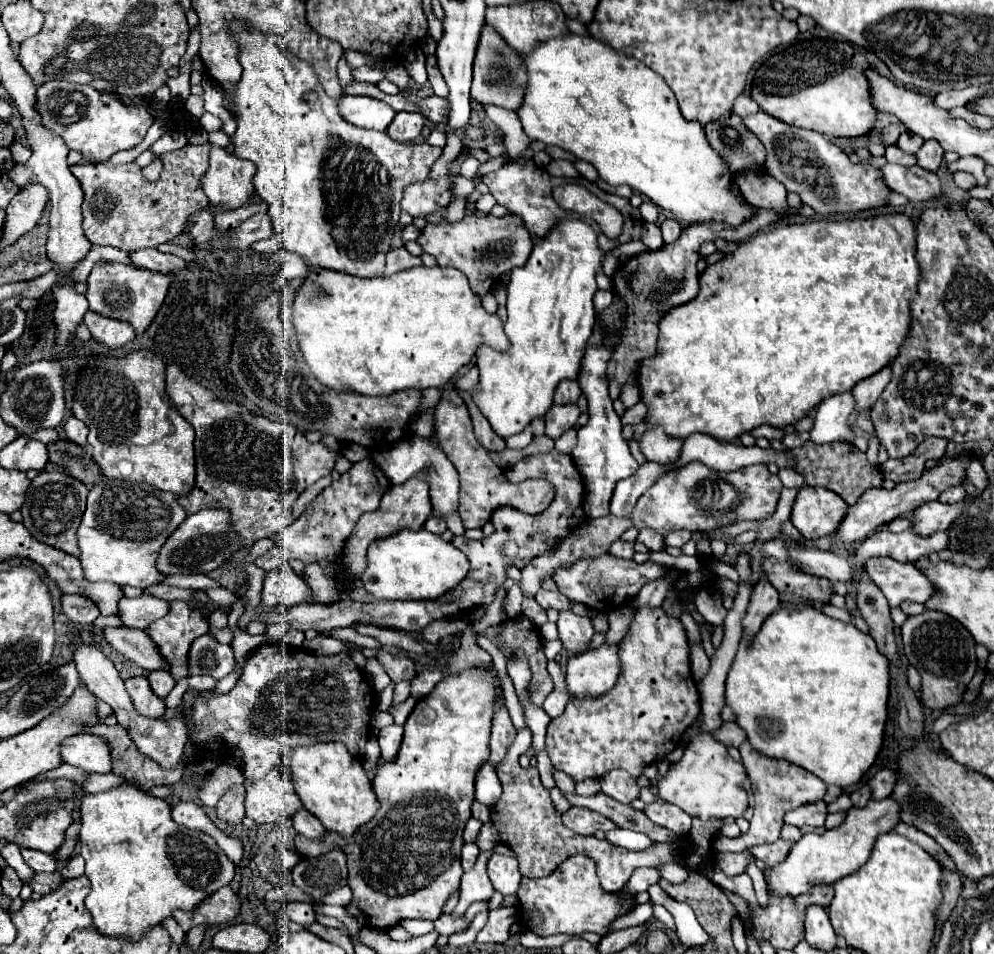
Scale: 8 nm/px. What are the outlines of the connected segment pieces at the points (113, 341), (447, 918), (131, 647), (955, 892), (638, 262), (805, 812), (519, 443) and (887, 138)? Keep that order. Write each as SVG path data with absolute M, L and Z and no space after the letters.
M86 312L84 324L92 332L92 338L100 344L108 346L110 350L120 350L128 342L134 340L136 332L130 324L122 324L120 320L110 320L106 316L98 316L96 312Z
M442 914L434 924L436 924L436 930L438 930L440 934L444 934L444 936L450 936L450 934L454 934L454 932L460 932L460 930L468 928L468 922L464 922L464 920L454 920L450 914Z
M104 628L106 642L122 652L128 660L138 664L144 670L158 670L166 668L166 660L158 656L158 648L154 648L154 642L144 630L138 628Z
M942 866L942 876L940 876L940 886L942 886L942 894L944 894L944 902L940 906L940 914L938 914L938 922L936 926L940 928L942 922L950 916L952 908L956 906L956 900L960 896L960 890L962 890L962 878L958 872L954 870L948 870Z
M692 224L682 236L658 252L648 252L630 258L624 266L618 268L612 278L616 294L626 304L626 320L620 332L612 360L608 362L608 378L616 378L620 386L624 382L636 380L638 364L644 358L656 354L658 340L658 322L674 306L686 304L698 296L698 270L696 262L700 260L698 248L704 240L714 240L718 232L726 230L726 224Z
M820 800L818 804L810 804L810 806L802 806L802 808L796 808L796 810L790 810L786 816L784 816L784 822L786 824L792 824L792 826L804 826L804 824L810 824L810 826L824 826L824 820L826 820L826 804Z
M528 426L524 432L508 438L508 448L526 448L530 442L532 442L532 432L530 432L530 426Z
M894 122L894 124L890 124L888 128L884 128L884 132L882 132L882 140L884 140L884 144L886 146L890 146L890 144L896 144L896 140L898 140L898 136L904 132L904 128L902 128L902 124L900 122Z

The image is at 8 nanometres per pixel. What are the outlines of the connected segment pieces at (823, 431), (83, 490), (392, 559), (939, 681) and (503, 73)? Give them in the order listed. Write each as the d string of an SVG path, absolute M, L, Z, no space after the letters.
M842 392L826 398L818 406L810 440L816 444L830 444L836 440L852 442L854 432L846 426L846 418L848 418L846 410L854 410L854 408L856 408L856 400L852 392Z
M58 470L42 472L40 476L36 476L32 480L32 484L26 492L26 504L20 510L24 516L24 526L40 542L50 544L66 554L80 556L76 530L78 530L82 514L86 510L86 496L88 496L88 488L80 480L76 480L64 472L58 472Z
M402 530L394 536L376 540L370 546L368 568L362 574L364 588L378 600L438 600L466 578L470 562L466 554L428 530Z
M930 610L920 616L908 616L902 626L902 640L908 662L922 676L922 706L932 710L946 710L960 704L968 682L978 668L974 654L974 638L970 636L970 632L948 614Z
M484 24L478 40L478 50L474 58L474 82L472 82L472 100L480 102L482 106L494 104L502 106L508 110L518 110L524 100L524 90L526 90L526 64L522 60L522 54L510 48L502 36L490 24Z

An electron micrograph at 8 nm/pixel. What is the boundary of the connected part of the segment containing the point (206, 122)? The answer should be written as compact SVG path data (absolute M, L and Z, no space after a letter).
M208 112L200 118L200 124L202 124L202 128L208 130L208 132L212 132L212 130L222 130L222 120L216 118L216 116L212 116L212 114L208 114Z

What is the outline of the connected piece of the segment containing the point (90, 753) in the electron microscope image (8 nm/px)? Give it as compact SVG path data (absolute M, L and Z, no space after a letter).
M78 734L66 744L62 744L64 762L78 766L86 772L108 774L112 772L112 752L110 744L102 736L94 734Z

